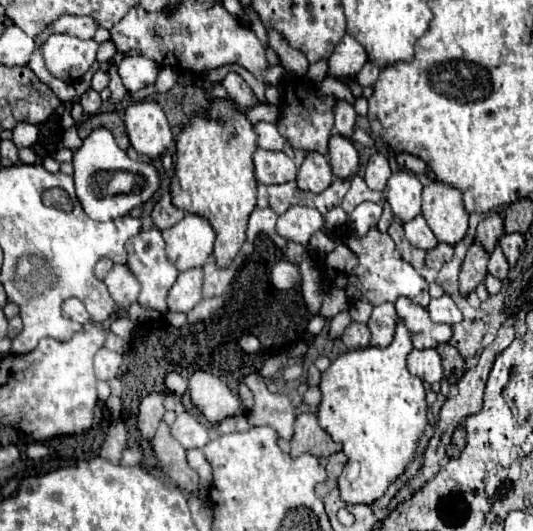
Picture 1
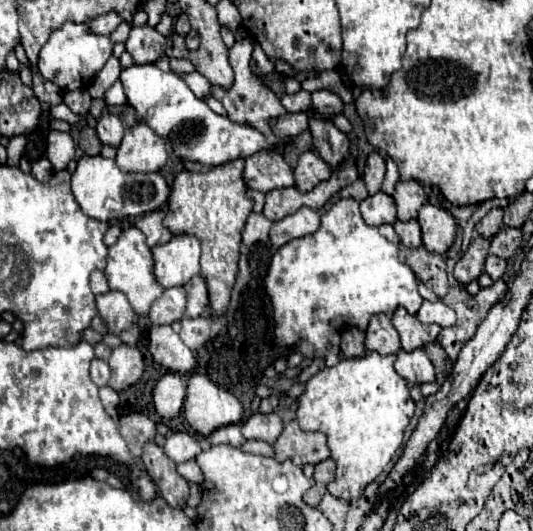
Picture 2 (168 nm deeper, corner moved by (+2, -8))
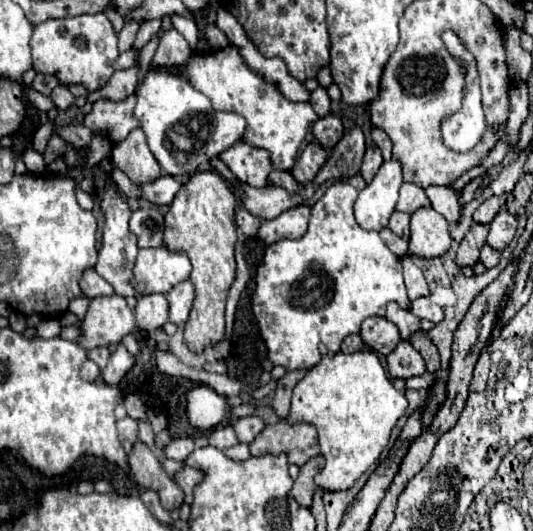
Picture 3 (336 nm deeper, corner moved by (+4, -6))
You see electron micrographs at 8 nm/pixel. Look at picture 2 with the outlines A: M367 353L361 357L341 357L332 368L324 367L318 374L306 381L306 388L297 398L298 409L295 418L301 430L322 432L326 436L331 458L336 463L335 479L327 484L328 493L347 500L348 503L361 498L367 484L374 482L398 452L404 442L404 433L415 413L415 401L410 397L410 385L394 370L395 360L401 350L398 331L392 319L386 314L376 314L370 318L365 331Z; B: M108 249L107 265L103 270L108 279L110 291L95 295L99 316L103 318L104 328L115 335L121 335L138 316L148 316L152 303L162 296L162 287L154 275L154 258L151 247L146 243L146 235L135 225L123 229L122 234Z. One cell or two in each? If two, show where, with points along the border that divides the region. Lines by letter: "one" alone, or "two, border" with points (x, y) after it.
A: two, border (368, 352), (375, 351), (381, 355), (394, 353), (396, 355)
B: two, border (110, 289), (121, 291), (126, 296), (135, 317)

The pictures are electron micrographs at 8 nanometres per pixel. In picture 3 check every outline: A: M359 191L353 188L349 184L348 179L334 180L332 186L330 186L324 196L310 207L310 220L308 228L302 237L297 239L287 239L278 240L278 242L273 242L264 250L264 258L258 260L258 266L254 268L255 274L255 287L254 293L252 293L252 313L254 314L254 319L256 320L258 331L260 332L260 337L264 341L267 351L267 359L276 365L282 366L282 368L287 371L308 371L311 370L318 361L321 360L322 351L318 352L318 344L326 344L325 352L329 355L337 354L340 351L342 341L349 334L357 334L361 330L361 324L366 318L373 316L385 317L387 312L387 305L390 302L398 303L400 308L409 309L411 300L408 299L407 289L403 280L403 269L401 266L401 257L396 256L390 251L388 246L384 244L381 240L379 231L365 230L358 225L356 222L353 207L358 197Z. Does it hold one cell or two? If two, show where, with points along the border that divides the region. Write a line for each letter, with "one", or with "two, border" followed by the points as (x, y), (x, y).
A: one

